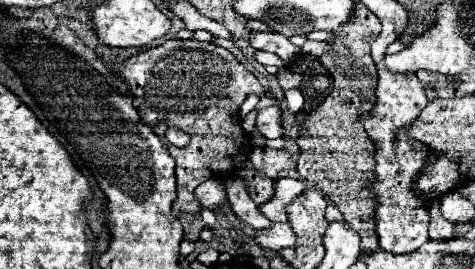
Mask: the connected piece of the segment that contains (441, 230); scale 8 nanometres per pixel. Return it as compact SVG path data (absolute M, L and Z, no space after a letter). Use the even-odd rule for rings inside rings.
M439 198L431 200L429 204L429 214L431 214L431 224L429 224L429 238L439 242L439 240L451 240L453 238L453 224L443 218L439 210Z

